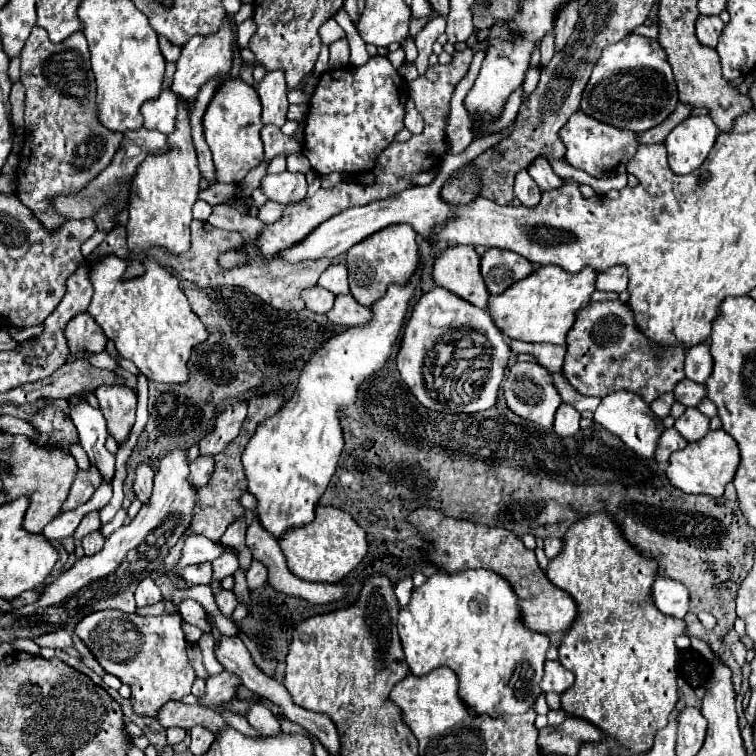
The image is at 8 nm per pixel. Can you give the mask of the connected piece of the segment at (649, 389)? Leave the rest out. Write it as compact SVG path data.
M603 301L577 313L577 321L567 333L563 375L583 395L605 397L625 389L637 393L645 403L651 403L659 395L673 391L673 387L685 377L683 359L683 345L657 345L637 327L629 303Z

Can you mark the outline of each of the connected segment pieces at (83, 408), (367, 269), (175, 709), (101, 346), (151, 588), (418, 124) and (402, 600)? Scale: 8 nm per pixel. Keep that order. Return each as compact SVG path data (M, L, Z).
M81 403L71 407L71 421L77 427L79 443L101 473L103 483L111 483L115 475L115 455L105 449L107 423L103 413L99 409L93 409L89 403Z
M389 225L373 235L369 235L365 241L353 245L349 253L345 253L345 263L349 269L349 285L351 295L365 307L369 307L373 301L377 301L391 283L405 283L413 271L417 269L419 261L419 247L415 241L417 233L409 225Z
M169 701L165 703L159 711L157 717L159 725L167 727L183 727L183 729L191 729L195 725L205 725L209 729L213 729L213 733L217 735L221 729L227 727L227 723L221 719L219 713L209 711L209 709L201 709L197 705L185 705L181 701Z
M81 313L73 317L73 321L69 321L69 325L65 327L65 337L73 355L103 353L107 343L103 329L97 327L97 323L89 313Z
M145 577L145 581L141 581L137 591L135 591L137 607L147 607L147 605L153 605L153 603L157 603L161 599L163 599L163 595L161 595L159 587L155 585L155 581L151 577Z
M409 99L407 101L407 113L405 113L405 127L411 131L411 133L415 133L415 135L419 135L419 133L423 133L423 119L421 119L421 115L415 111L415 105L413 105L413 101Z
M403 577L403 579L395 585L395 595L397 595L401 607L405 607L405 605L409 603L411 589L413 589L413 581L411 581L411 577Z

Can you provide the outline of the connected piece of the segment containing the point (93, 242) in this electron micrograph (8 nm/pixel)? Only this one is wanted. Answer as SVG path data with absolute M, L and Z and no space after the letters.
M97 230L87 241L81 246L81 253L84 257L88 257L94 249L104 240L108 235L105 231Z

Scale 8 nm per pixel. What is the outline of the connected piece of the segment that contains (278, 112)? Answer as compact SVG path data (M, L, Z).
M273 71L267 73L265 79L257 87L261 105L263 105L263 123L283 127L287 121L287 83L285 73Z

